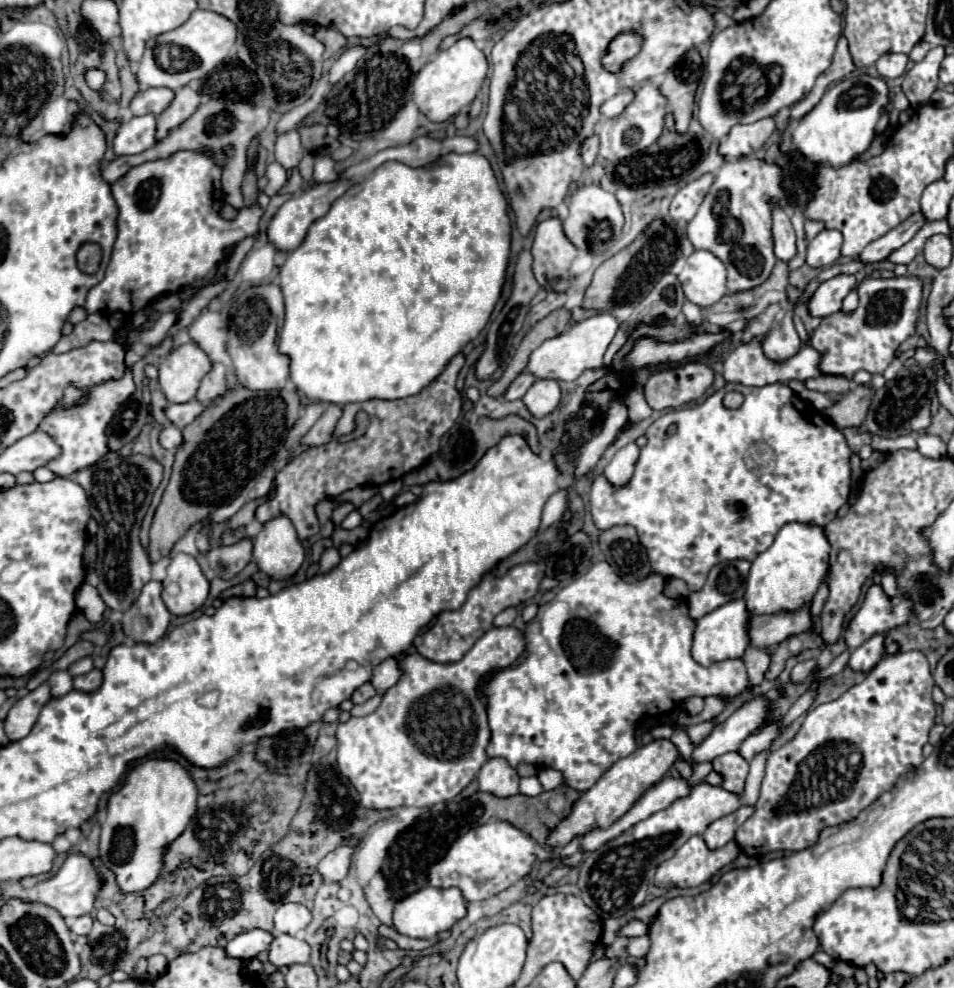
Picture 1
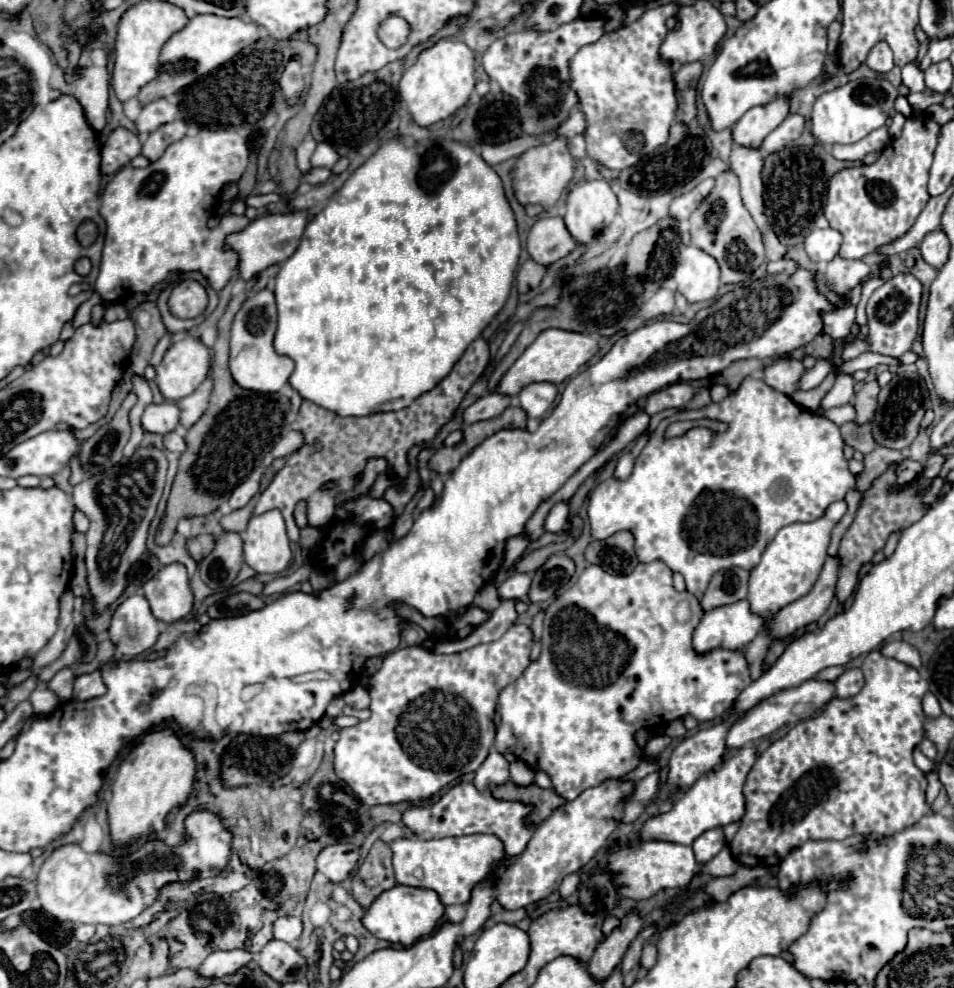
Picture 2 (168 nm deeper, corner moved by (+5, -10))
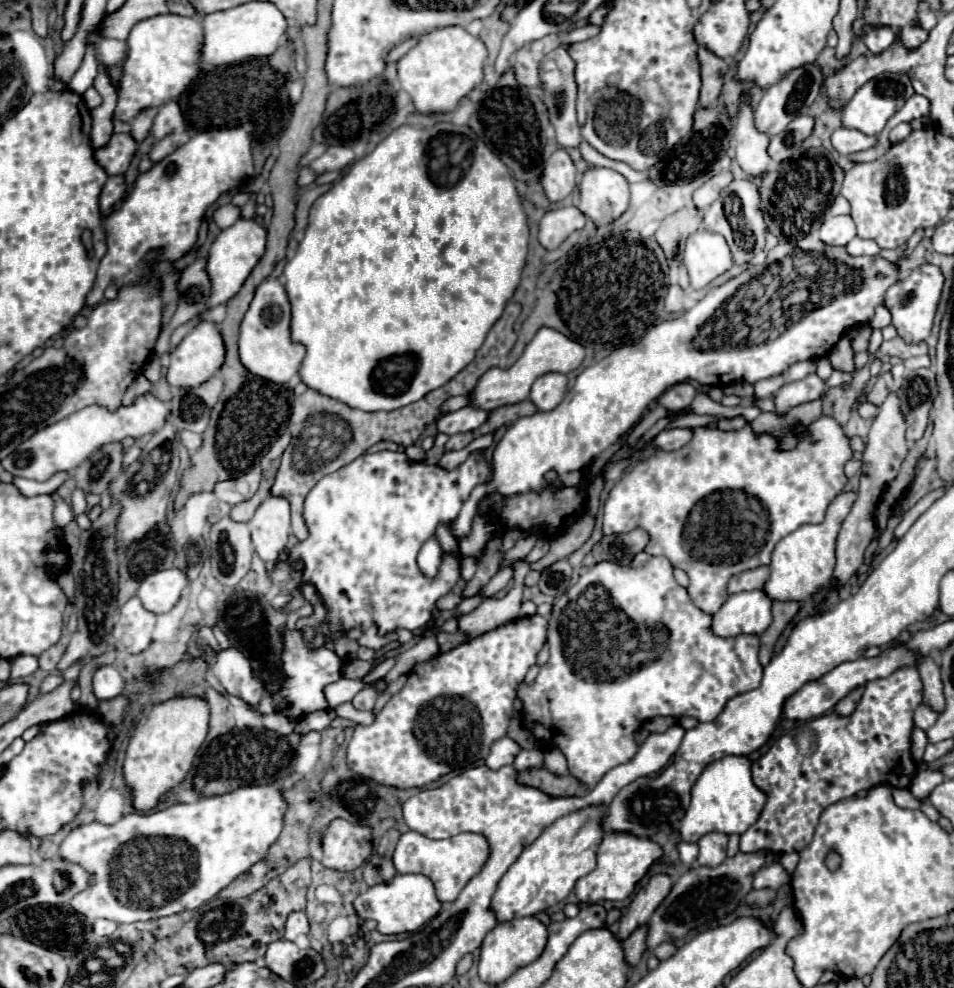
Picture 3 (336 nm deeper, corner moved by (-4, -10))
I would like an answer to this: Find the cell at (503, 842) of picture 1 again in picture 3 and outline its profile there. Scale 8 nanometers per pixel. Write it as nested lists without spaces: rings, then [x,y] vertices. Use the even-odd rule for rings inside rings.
[[[405,832],[397,848],[393,852],[393,864],[397,864],[397,872],[401,874],[423,874],[435,884],[435,892],[439,902],[453,902],[461,888],[481,870],[485,864],[485,856],[489,856],[489,844],[481,834],[457,834],[447,840],[431,840],[419,832]]]

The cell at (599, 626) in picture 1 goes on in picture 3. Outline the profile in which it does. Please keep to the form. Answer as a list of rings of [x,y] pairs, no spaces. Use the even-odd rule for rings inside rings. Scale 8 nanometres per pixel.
[[[641,552],[637,556],[637,562],[629,564],[629,566],[619,566],[615,562],[599,562],[579,576],[577,584],[571,586],[569,592],[565,594],[565,600],[567,602],[557,600],[553,604],[553,614],[549,618],[549,640],[547,642],[549,642],[551,662],[541,666],[537,678],[531,686],[521,684],[517,690],[517,696],[523,700],[523,720],[525,720],[527,728],[547,748],[549,746],[561,748],[569,760],[569,772],[573,772],[573,776],[577,776],[579,780],[585,780],[585,784],[589,784],[589,788],[595,788],[597,782],[601,780],[601,776],[605,776],[605,772],[609,772],[609,768],[615,768],[617,764],[625,764],[625,760],[629,760],[629,756],[633,756],[633,752],[637,752],[635,730],[645,720],[655,718],[655,716],[673,716],[673,718],[693,716],[699,722],[709,722],[709,720],[713,720],[713,716],[717,716],[717,712],[721,712],[721,708],[725,708],[725,700],[729,700],[729,696],[737,696],[737,692],[749,692],[749,690],[757,688],[757,684],[761,682],[763,666],[759,664],[759,636],[753,636],[753,634],[741,634],[741,636],[731,636],[731,638],[715,636],[711,632],[711,616],[701,612],[689,600],[687,590],[675,582],[673,566],[665,556],[647,556],[645,552]],[[587,588],[595,588],[595,592],[599,592],[599,594],[593,594],[593,590],[591,590],[591,594],[587,594]],[[605,590],[613,592],[613,602]],[[609,604],[611,606],[617,604],[617,608],[621,608],[621,612],[625,612],[635,624],[665,624],[665,628],[663,626],[641,626],[641,628],[653,628],[653,636],[625,636],[625,642],[609,642]],[[541,726],[545,726],[549,732],[541,732]]]

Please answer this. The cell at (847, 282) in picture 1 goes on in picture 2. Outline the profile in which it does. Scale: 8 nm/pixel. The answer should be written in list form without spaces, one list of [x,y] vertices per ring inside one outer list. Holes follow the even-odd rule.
[[[836,256],[826,266],[826,286],[836,296],[850,294],[852,288],[856,288],[860,284],[860,280],[864,280],[870,274],[870,270],[872,268],[866,266],[864,262],[844,260],[844,258]]]

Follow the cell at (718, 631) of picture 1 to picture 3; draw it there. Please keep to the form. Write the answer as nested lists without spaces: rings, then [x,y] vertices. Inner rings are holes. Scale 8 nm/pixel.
[[[749,590],[749,592],[739,592],[731,594],[727,602],[719,608],[717,614],[713,614],[713,632],[717,636],[729,638],[737,634],[755,634],[761,636],[765,628],[771,624],[771,598],[763,590]]]

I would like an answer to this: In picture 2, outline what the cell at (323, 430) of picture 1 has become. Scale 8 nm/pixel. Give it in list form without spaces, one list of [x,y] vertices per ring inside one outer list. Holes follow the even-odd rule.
[[[286,430],[284,436],[278,440],[276,448],[272,448],[272,454],[274,454],[274,458],[290,456],[292,452],[296,452],[302,446],[304,446],[304,434],[298,430]]]

